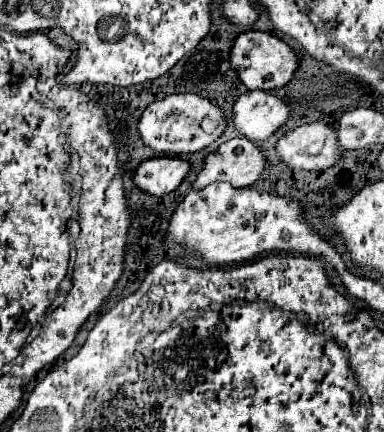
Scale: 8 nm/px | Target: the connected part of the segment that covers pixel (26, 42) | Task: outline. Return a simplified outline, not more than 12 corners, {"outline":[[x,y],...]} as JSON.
{"outline":[[44,33],[19,36],[16,47],[33,64],[60,66],[71,51],[55,47]]}

